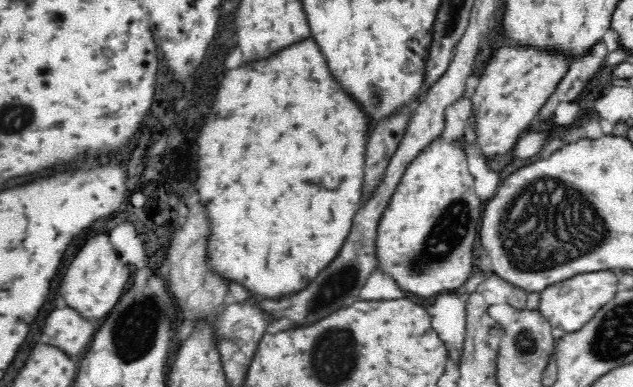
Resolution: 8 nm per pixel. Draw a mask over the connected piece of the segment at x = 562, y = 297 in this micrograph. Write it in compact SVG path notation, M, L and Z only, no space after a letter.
M601 270L591 274L579 274L575 278L555 283L542 290L538 310L553 326L572 333L585 326L600 308L613 300L615 292L617 292L617 278L613 272Z

